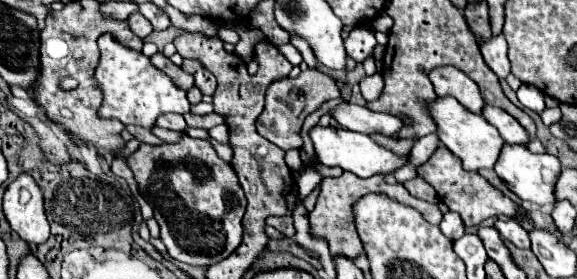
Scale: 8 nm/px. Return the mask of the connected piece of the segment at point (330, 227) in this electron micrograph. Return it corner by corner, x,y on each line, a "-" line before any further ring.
344,171
340,177
326,177
326,179
322,179
322,187
320,189
322,189
322,193
318,195
316,207
314,207
312,213
308,213
308,217
310,217
312,233
314,235
320,235
320,237
324,237
328,241
332,255
346,255
346,257
354,259
354,257
358,257
362,253
362,243
360,243
358,233
354,229
352,203
358,197
366,195
366,193
380,193
382,191
382,193
390,195
392,199
396,199
396,201
400,201
404,205
410,205
410,207
418,209
426,217
426,221
430,221
432,225
440,225
440,221
442,221
442,213
440,213
440,209
434,203
428,203
428,201
416,199
416,197
410,197
406,193
406,189
402,189
402,185
390,185
390,183
386,183
386,175
384,173
378,173
378,175
368,177
368,179
362,179
362,177
354,175
354,173

